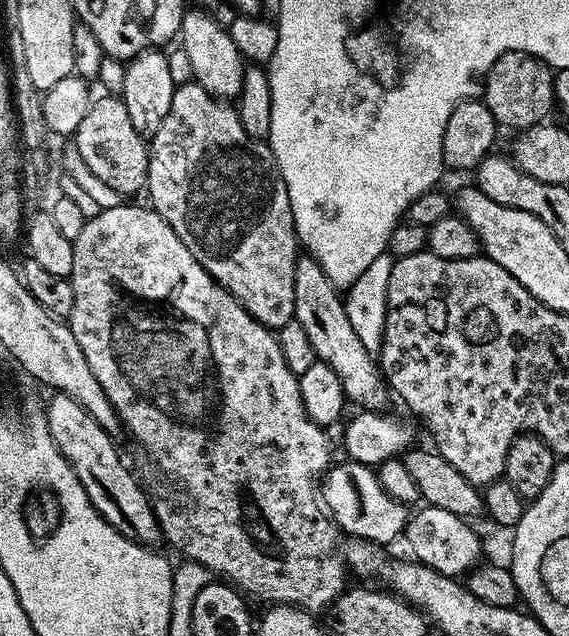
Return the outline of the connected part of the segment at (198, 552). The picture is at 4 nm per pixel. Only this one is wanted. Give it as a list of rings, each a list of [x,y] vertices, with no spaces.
[[[116,202],[113,208],[108,206],[101,207],[100,213],[94,218],[85,220],[82,226],[82,234],[78,234],[78,238],[73,240],[74,246],[74,270],[70,277],[72,289],[74,290],[74,306],[70,317],[70,327],[74,338],[78,338],[78,346],[82,350],[82,354],[86,358],[86,362],[90,362],[90,370],[94,373],[94,378],[98,378],[98,386],[102,386],[102,390],[106,394],[106,398],[110,398],[112,408],[116,412],[117,421],[125,428],[142,447],[148,451],[148,456],[165,472],[168,476],[173,476],[178,483],[184,487],[184,492],[189,496],[189,500],[185,504],[156,504],[154,511],[156,521],[160,524],[160,535],[172,548],[177,548],[181,552],[184,560],[193,560],[208,569],[209,572],[217,577],[223,578],[229,585],[235,586],[241,593],[247,594],[249,597],[257,596],[260,600],[269,600],[267,603],[272,606],[295,606],[303,608],[313,614],[319,613],[321,610],[327,609],[329,604],[337,600],[346,587],[346,565],[338,555],[338,549],[342,544],[342,533],[336,527],[336,521],[328,515],[319,495],[318,485],[325,472],[330,467],[330,459],[328,460],[328,436],[323,427],[315,424],[313,420],[306,414],[306,410],[302,406],[302,394],[300,393],[300,382],[297,376],[293,374],[286,366],[286,358],[282,358],[282,350],[276,341],[276,332],[271,328],[262,326],[262,322],[258,322],[250,315],[239,302],[237,302],[228,291],[212,275],[204,269],[201,264],[194,258],[194,254],[190,254],[190,250],[186,250],[186,242],[182,242],[182,238],[178,238],[178,234],[174,234],[174,230],[154,211],[151,207],[139,208],[138,205],[132,204],[136,202]]]

